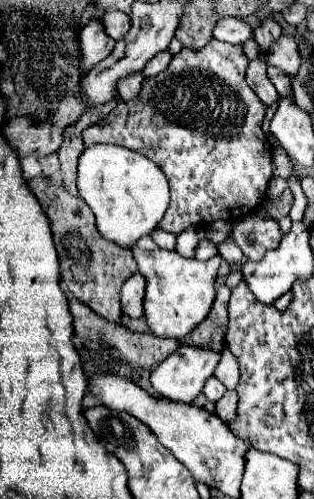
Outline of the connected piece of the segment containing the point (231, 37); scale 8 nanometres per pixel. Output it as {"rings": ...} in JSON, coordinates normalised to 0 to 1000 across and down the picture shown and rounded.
{"rings":[[[745,34],[701,38],[682,54],[682,78],[720,82],[720,86],[739,86],[739,90],[777,90],[803,74],[809,74],[803,54],[783,42],[764,42],[764,38],[745,38]]]}

